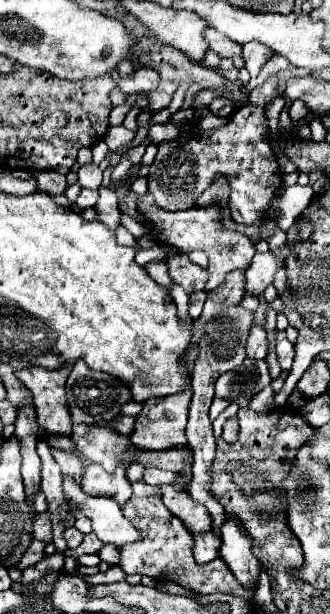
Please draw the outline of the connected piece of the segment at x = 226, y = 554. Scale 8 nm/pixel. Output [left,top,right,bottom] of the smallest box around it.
[220,518,262,586]

